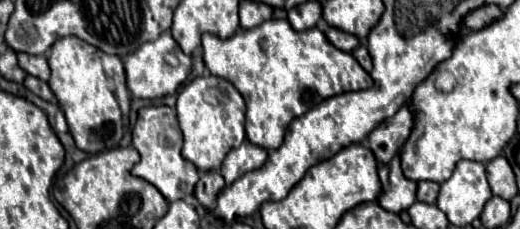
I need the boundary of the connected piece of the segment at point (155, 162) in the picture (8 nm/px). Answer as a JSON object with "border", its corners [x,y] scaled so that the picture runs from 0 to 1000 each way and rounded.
{"border":[[[321,459],[271,467],[252,581],[256,581],[256,642],[271,677],[271,712],[263,712],[252,738],[252,755],[298,808],[325,886],[340,869],[363,869],[363,825],[375,817],[383,764],[379,764],[379,729],[348,677],[352,590],[340,537],[337,476]]]}

